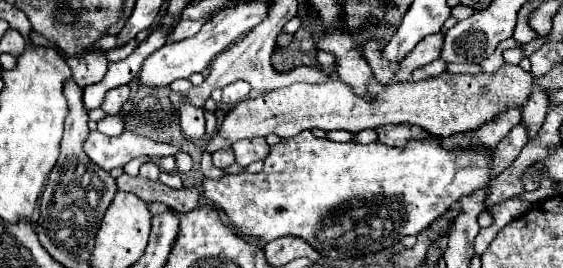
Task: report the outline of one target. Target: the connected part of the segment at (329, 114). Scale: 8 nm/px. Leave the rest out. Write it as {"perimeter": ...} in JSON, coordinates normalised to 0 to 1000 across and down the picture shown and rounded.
{"perimeter":[[[897,239],[879,276],[783,276],[776,291],[748,306],[709,306],[691,328],[673,321],[663,299],[663,373],[641,373],[620,343],[616,313],[602,299],[581,313],[520,313],[499,336],[481,336],[460,366],[439,366],[417,403],[410,403],[385,500],[368,530],[364,567],[378,575],[393,552],[410,552],[414,530],[428,515],[453,515],[492,500],[499,515],[520,515],[538,485],[574,478],[574,485],[620,485],[641,493],[648,478],[677,478],[680,463],[741,463],[766,500],[808,500],[822,485],[844,485],[854,455],[872,448],[883,418],[893,418],[901,396],[929,396],[943,351],[947,284],[943,269],[925,261],[922,246]]]}

